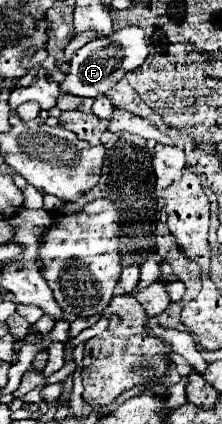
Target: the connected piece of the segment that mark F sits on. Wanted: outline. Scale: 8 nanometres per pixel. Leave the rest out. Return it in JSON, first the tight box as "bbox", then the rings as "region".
{"bbox":[61,26,149,98],"region":[[[127,26],[111,36],[99,38],[77,50],[71,58],[71,70],[61,84],[61,92],[85,96],[85,98],[97,98],[99,94],[105,94],[109,88],[113,88],[127,72],[137,70],[145,58],[149,56],[149,44],[145,42],[145,32],[139,26]]]}

